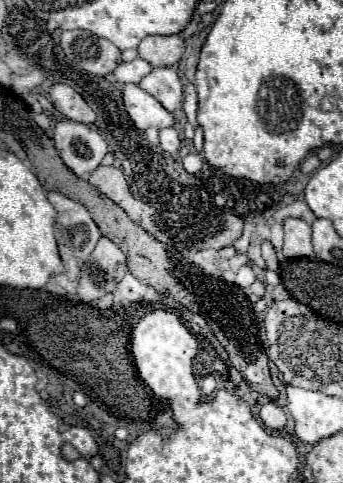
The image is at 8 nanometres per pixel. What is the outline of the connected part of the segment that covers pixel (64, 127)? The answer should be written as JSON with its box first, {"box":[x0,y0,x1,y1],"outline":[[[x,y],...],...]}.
{"box":[54,120,106,178],"outline":[[[60,120],[54,128],[54,146],[64,164],[80,178],[88,178],[106,156],[106,140],[80,122]]]}

